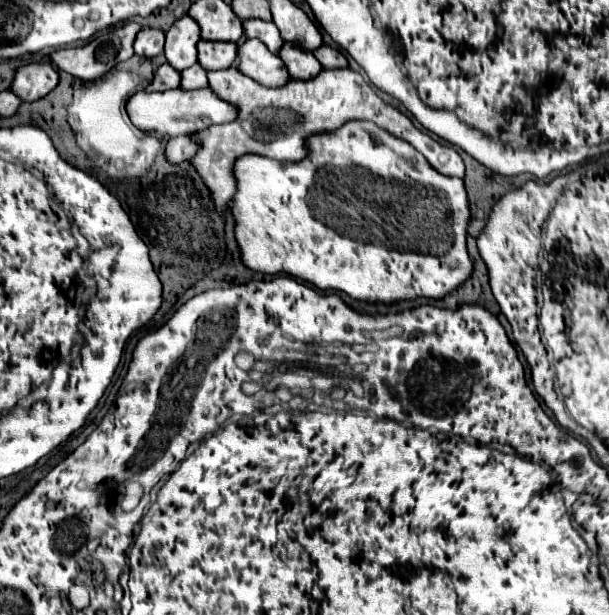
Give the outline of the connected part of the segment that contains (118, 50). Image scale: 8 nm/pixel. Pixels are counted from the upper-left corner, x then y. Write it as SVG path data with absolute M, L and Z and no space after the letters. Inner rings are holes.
M128 21L128 23L120 25L120 27L110 27L110 29L102 31L100 35L92 37L90 41L86 41L84 45L54 51L54 53L50 55L50 61L52 61L58 69L62 69L62 71L66 71L66 73L70 73L70 75L74 75L74 77L78 77L78 79L84 79L84 81L100 79L100 77L106 75L116 63L122 63L122 61L126 61L126 59L130 59L130 57L134 55L134 39L136 39L136 35L138 35L140 29L142 29L142 27L140 27L138 23L134 23L134 21Z

